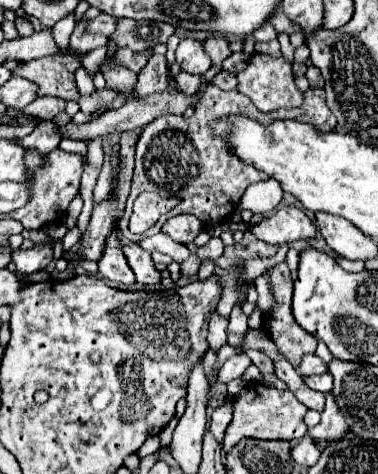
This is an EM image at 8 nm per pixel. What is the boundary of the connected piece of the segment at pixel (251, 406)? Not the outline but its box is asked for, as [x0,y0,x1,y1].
[224,384,308,452]

